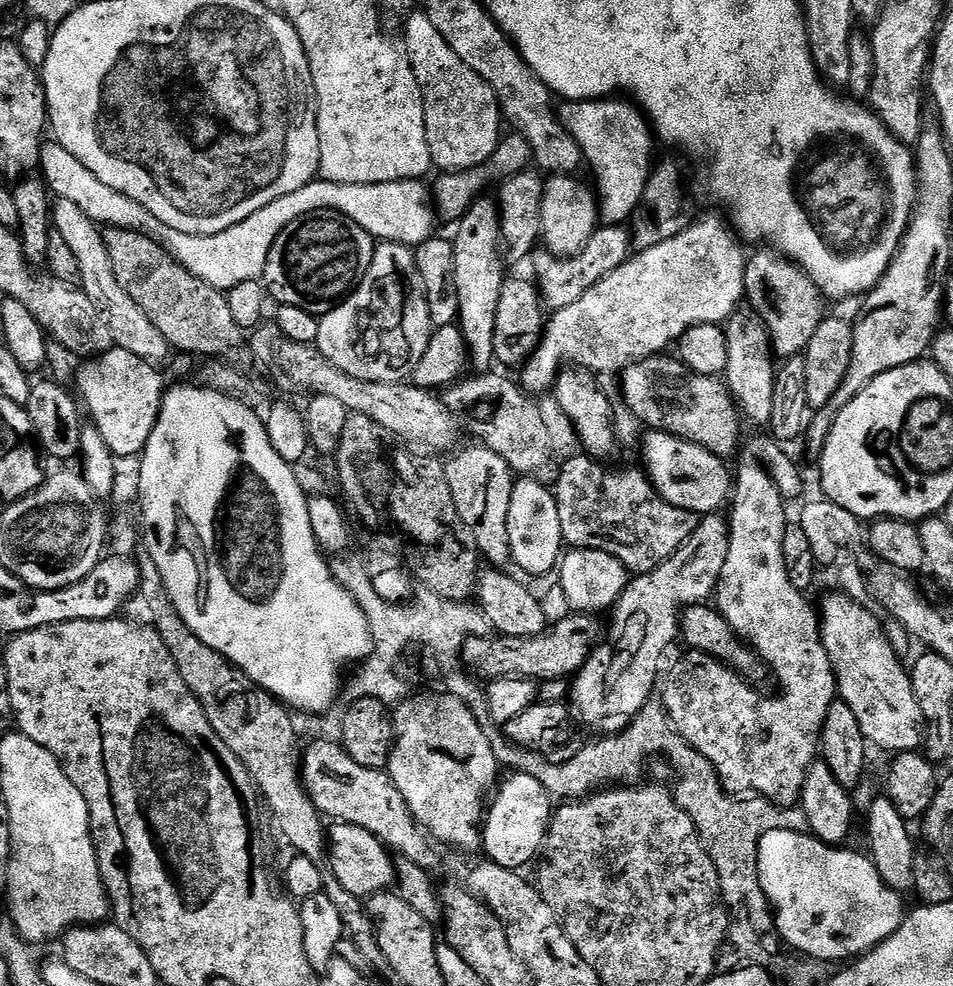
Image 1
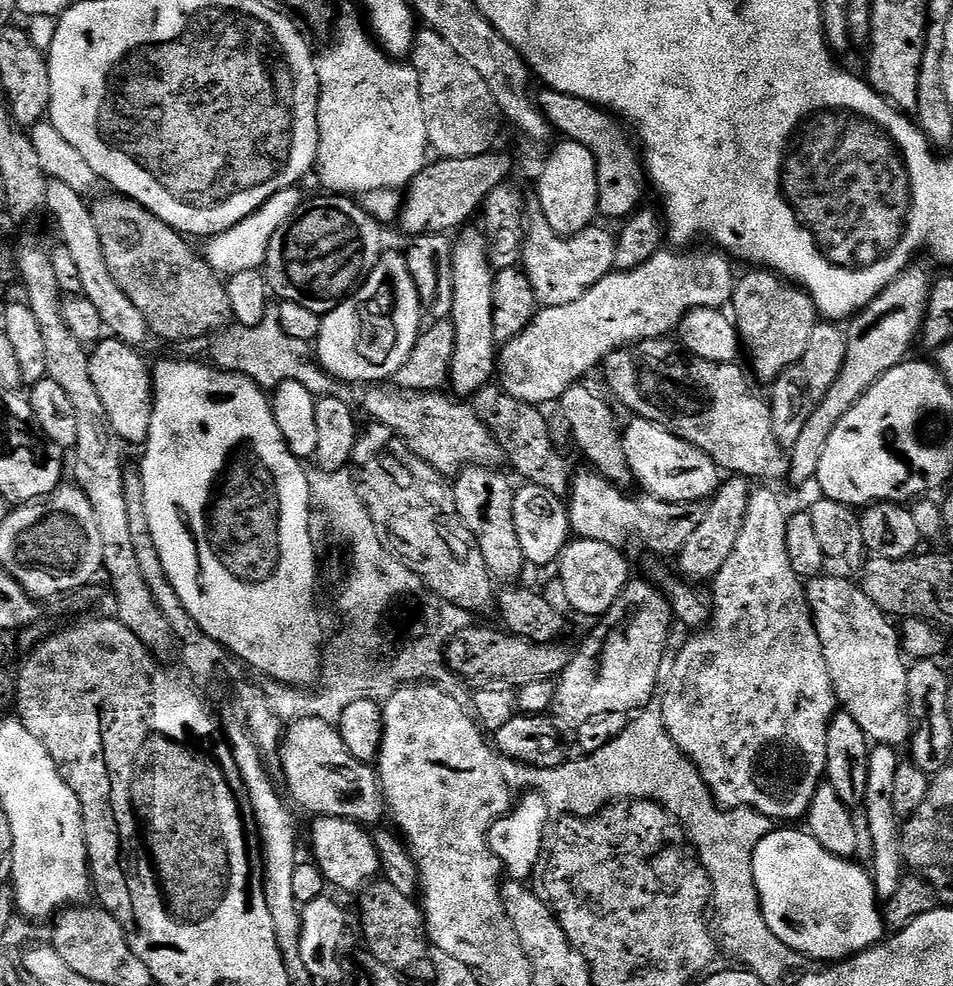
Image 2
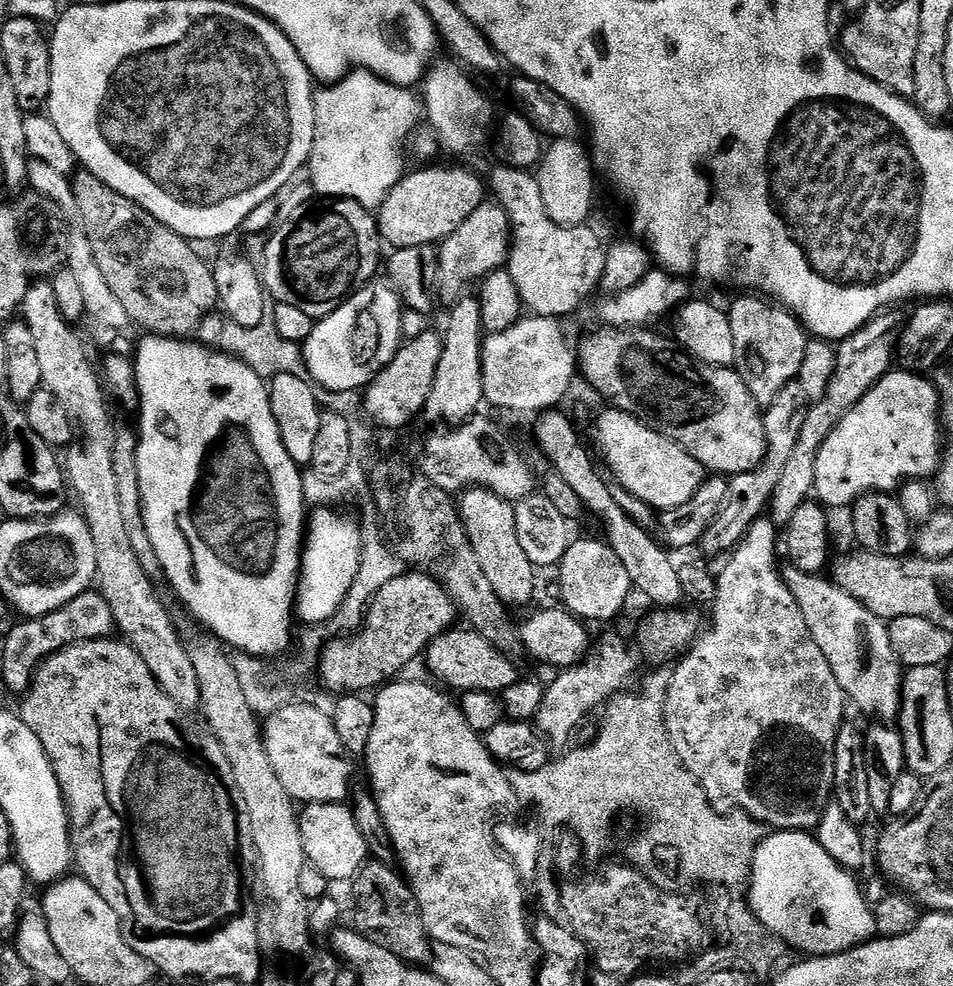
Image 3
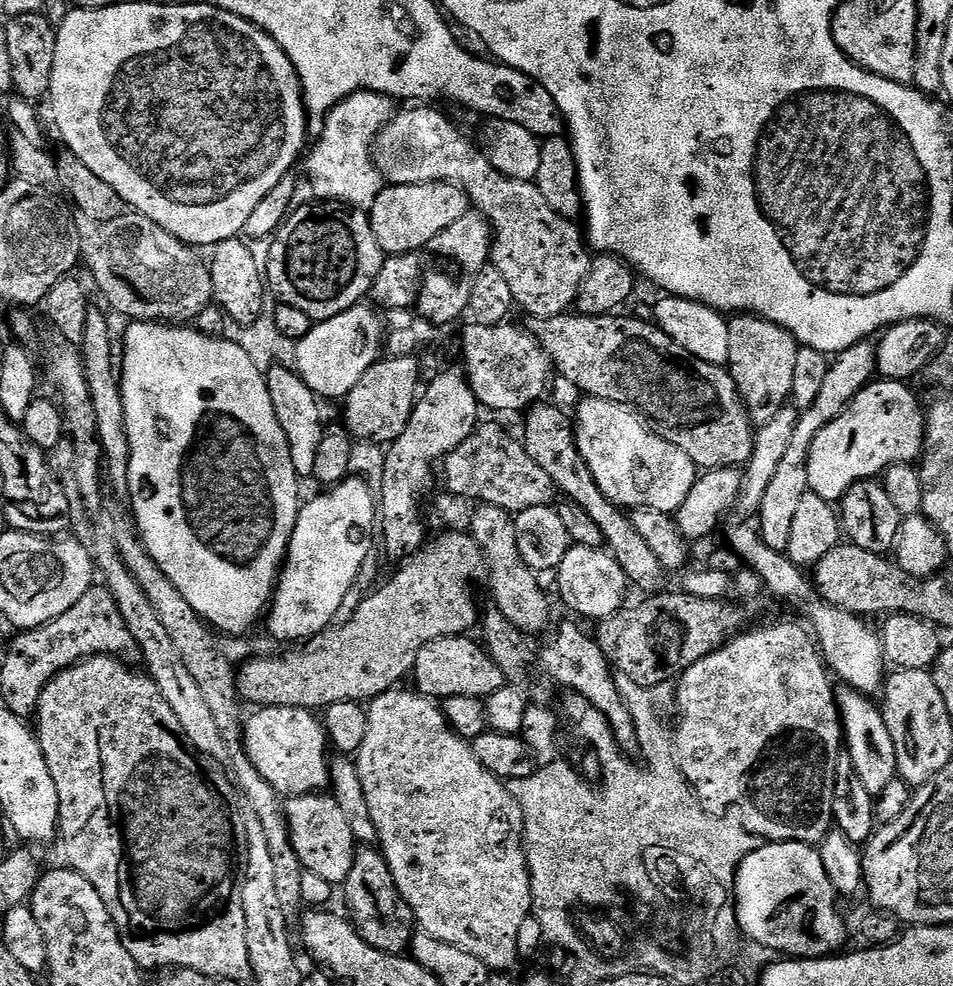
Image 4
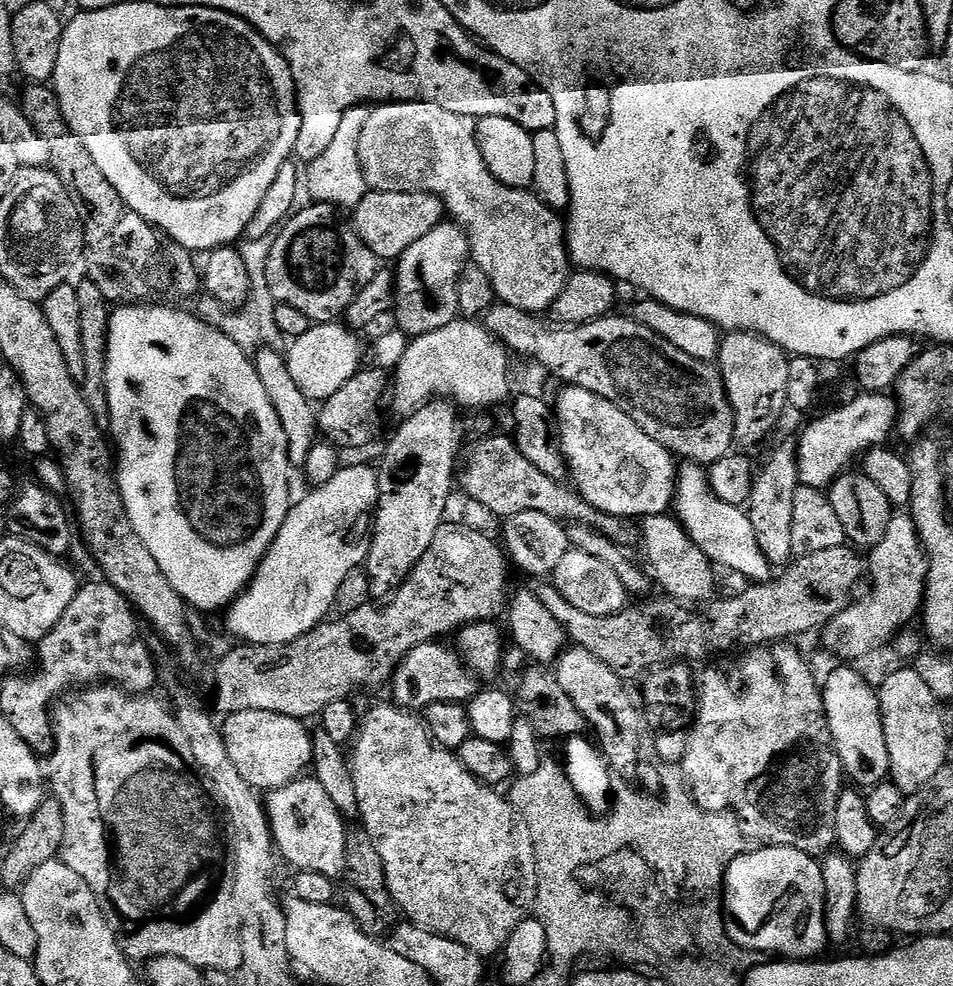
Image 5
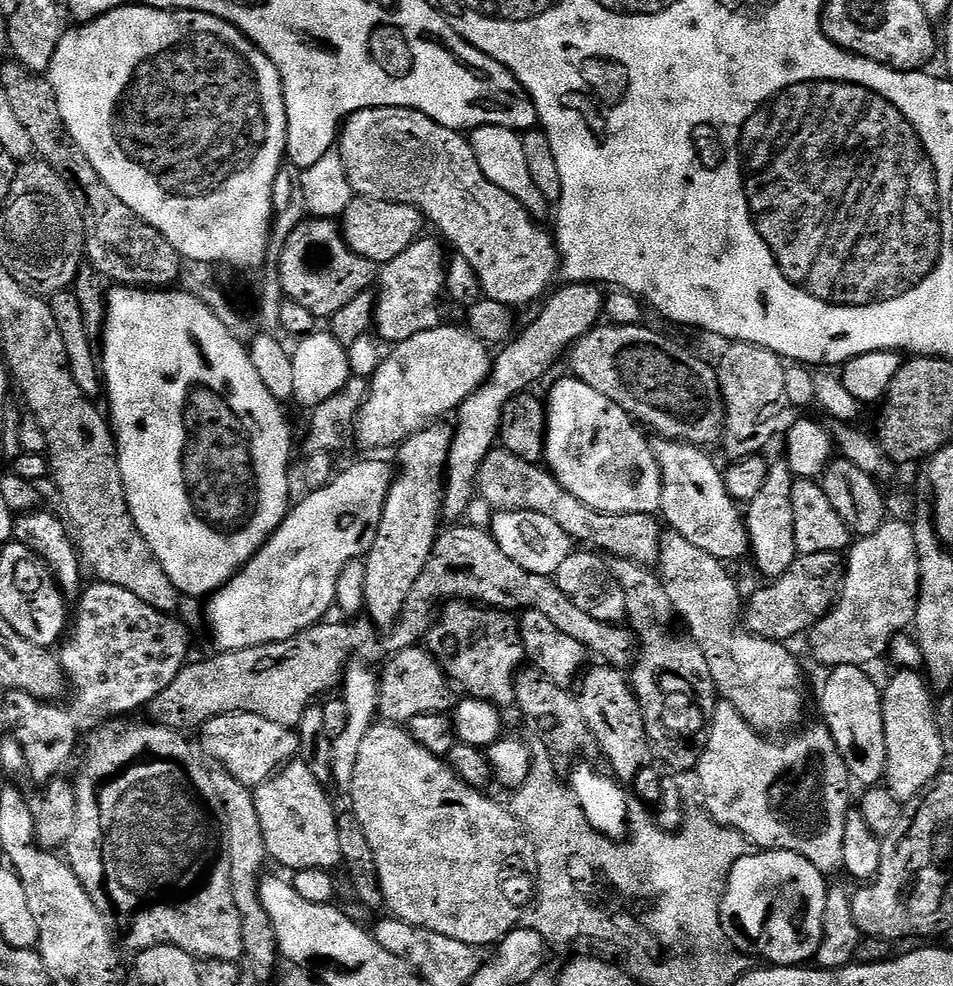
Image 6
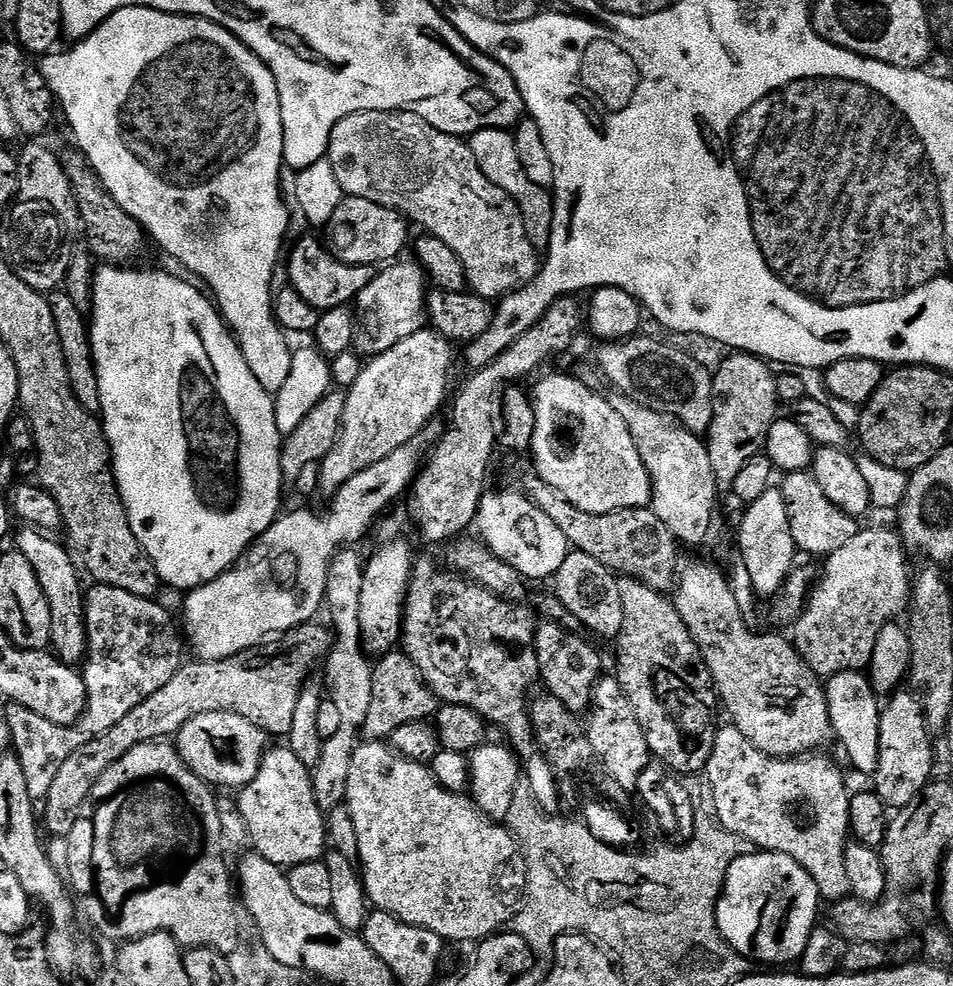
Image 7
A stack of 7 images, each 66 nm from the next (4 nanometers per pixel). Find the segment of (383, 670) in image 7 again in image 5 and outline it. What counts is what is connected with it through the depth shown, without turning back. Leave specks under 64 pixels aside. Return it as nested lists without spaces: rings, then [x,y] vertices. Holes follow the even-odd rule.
[[[433,642],[422,646],[414,646],[414,650],[410,650],[410,654],[406,654],[404,661],[398,665],[396,675],[390,681],[390,689],[392,688],[393,696],[391,696],[391,699],[399,707],[409,710],[427,710],[431,704],[450,702],[451,704],[467,705],[475,698],[478,691],[477,677],[468,669],[468,665],[461,660],[459,651],[452,646],[447,648],[444,644],[447,643]]]

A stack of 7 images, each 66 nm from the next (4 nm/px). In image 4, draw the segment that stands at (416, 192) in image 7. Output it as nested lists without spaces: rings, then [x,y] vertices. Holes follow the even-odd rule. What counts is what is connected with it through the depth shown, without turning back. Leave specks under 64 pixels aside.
[[[412,106],[409,112],[397,111],[391,124],[380,129],[374,141],[372,161],[381,177],[389,185],[410,187],[415,184],[448,183],[460,187],[468,196],[471,207],[479,212],[492,226],[491,267],[506,278],[510,286],[510,294],[515,307],[529,312],[529,317],[537,320],[563,316],[568,308],[577,303],[580,287],[586,274],[592,268],[594,259],[585,233],[576,220],[568,220],[554,210],[550,210],[550,202],[542,198],[542,190],[536,188],[530,180],[506,178],[489,162],[479,147],[476,148],[443,116],[435,112],[432,106]]]

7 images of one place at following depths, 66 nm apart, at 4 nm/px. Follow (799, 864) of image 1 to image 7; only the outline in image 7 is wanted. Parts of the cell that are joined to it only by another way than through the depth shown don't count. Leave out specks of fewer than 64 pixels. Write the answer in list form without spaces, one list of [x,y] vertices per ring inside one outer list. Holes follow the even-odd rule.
[[[756,850],[751,854],[740,856],[730,866],[729,872],[725,876],[723,892],[720,895],[720,900],[717,902],[717,926],[719,926],[722,936],[729,946],[743,957],[751,958],[753,961],[755,959],[761,960],[764,964],[788,964],[791,960],[793,963],[799,961],[800,956],[806,950],[806,942],[810,942],[810,934],[818,926],[816,915],[820,912],[820,904],[822,905],[822,897],[818,886],[814,882],[814,878],[810,878],[810,874],[806,874],[806,870],[802,870],[802,866],[798,866],[798,862],[794,862],[794,858],[790,858],[781,852]]]

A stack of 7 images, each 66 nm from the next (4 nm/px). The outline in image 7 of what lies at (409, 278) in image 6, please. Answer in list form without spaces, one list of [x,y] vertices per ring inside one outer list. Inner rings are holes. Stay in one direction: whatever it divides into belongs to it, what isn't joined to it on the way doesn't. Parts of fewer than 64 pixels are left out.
[[[392,262],[373,275],[370,286],[362,290],[354,301],[356,317],[356,338],[354,348],[361,357],[371,358],[398,346],[410,334],[425,331],[428,310],[429,285],[426,273],[419,263],[400,264]],[[424,282],[426,285],[424,285]]]

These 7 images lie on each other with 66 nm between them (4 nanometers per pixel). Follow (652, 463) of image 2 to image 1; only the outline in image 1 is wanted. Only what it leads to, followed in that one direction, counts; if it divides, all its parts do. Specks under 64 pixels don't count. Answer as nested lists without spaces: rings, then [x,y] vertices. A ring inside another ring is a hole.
[[[649,431],[643,437],[646,475],[657,494],[667,504],[690,510],[697,514],[716,514],[730,500],[730,468],[721,457],[702,446],[671,436],[668,432]]]

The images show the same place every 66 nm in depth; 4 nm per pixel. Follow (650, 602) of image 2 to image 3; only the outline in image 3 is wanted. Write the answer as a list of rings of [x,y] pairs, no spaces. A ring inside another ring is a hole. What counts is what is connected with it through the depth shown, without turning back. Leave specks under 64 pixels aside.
[[[604,636],[600,640],[600,645],[591,649],[590,655],[582,660],[573,668],[567,668],[559,673],[560,676],[551,685],[550,683],[544,689],[544,697],[542,698],[542,707],[540,713],[537,714],[534,721],[535,727],[550,741],[551,747],[564,748],[569,747],[568,739],[576,732],[576,727],[591,714],[595,708],[600,708],[608,699],[619,697],[625,691],[624,688],[632,680],[632,675],[636,672],[636,656],[637,653],[628,649],[628,644],[620,636]]]

